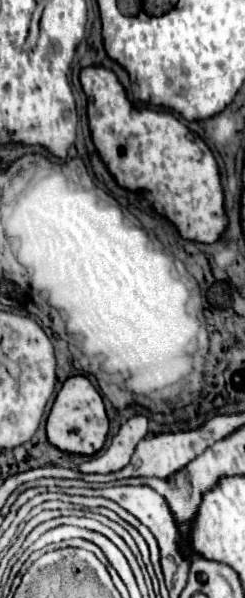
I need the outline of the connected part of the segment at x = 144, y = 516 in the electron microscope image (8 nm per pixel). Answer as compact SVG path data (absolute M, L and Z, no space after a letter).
M139 485L139 487L103 487L103 489L75 489L77 495L99 495L99 497L107 497L115 503L119 503L123 509L127 509L129 513L133 513L143 525L147 525L151 529L151 533L155 535L159 547L161 547L161 565L163 567L191 567L191 557L185 557L181 547L179 547L179 525L173 519L167 501L151 487L147 485Z

